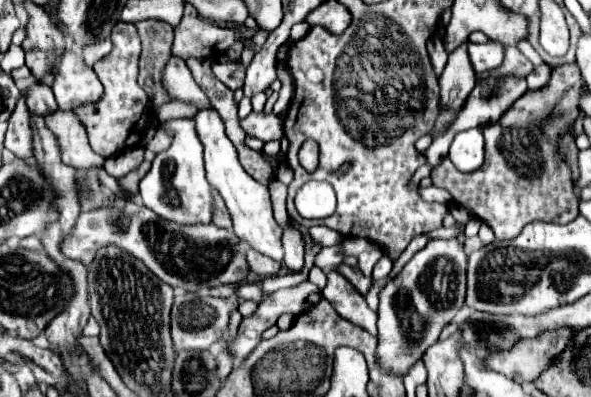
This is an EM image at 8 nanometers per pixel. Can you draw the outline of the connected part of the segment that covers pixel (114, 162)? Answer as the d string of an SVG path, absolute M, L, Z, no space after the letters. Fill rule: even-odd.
M127 147L121 153L109 157L103 165L103 169L113 175L115 179L127 175L129 171L133 171L139 163L143 161L143 147Z

